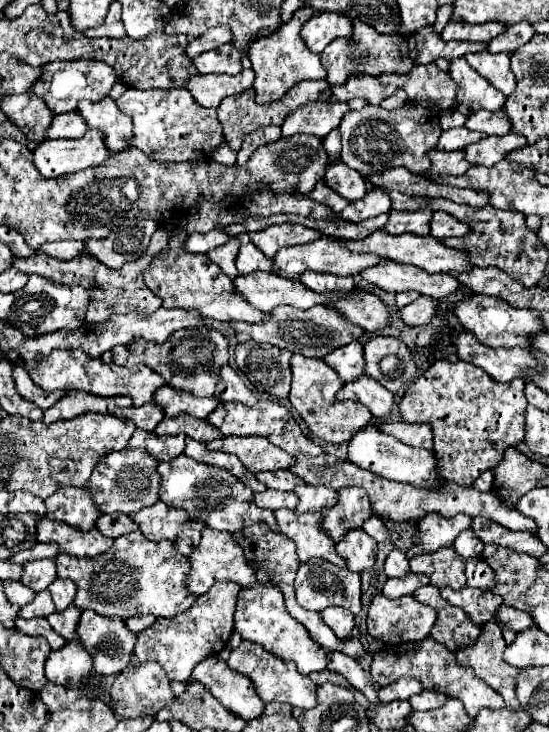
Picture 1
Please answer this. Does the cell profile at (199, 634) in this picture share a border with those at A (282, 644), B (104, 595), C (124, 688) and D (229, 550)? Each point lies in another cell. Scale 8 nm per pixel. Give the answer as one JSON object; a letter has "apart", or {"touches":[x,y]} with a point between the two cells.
{"A":{"touches":[235,608]},"B":{"touches":[179,612]},"C":{"touches":[159,665]},"D":{"touches":[221,580]}}

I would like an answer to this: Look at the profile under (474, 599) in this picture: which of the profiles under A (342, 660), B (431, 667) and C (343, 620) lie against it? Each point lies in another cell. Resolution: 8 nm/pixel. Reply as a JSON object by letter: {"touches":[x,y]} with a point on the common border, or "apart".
{"A":"apart","B":"apart","C":"apart"}

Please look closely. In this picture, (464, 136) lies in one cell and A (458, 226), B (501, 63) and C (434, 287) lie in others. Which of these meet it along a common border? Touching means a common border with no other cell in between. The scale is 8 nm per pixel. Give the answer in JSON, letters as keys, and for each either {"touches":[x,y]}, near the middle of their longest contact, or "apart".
{"A":"apart","B":"apart","C":"apart"}

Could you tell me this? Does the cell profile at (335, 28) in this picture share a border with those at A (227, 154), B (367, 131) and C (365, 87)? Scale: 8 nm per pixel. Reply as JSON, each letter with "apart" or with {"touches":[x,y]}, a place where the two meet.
{"A":"apart","B":"apart","C":"apart"}

